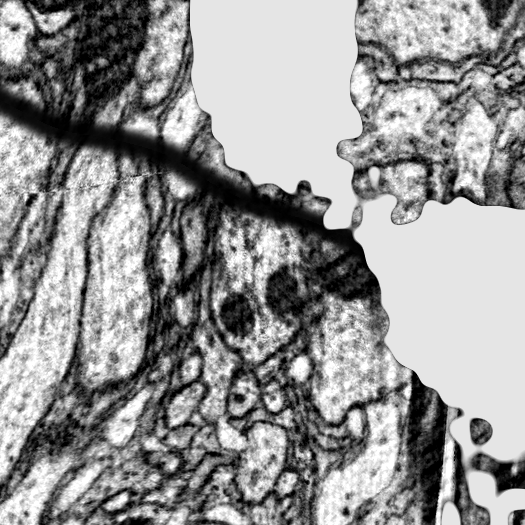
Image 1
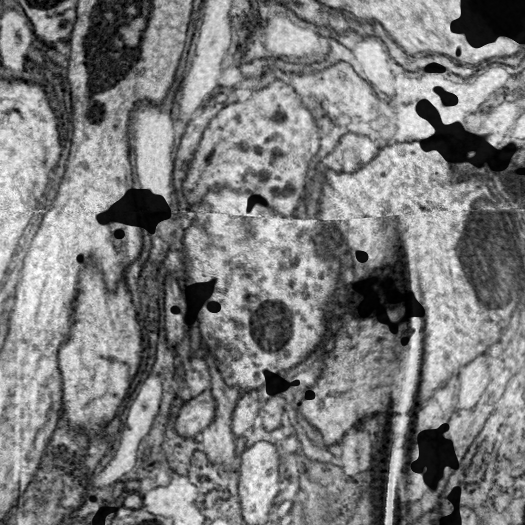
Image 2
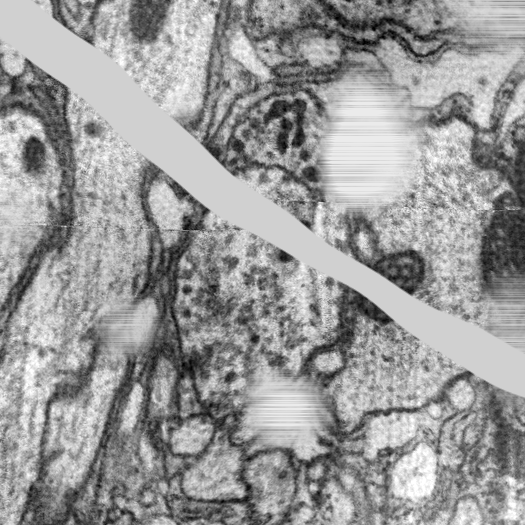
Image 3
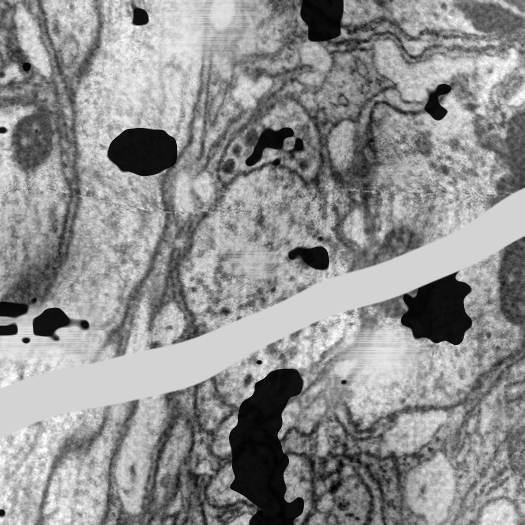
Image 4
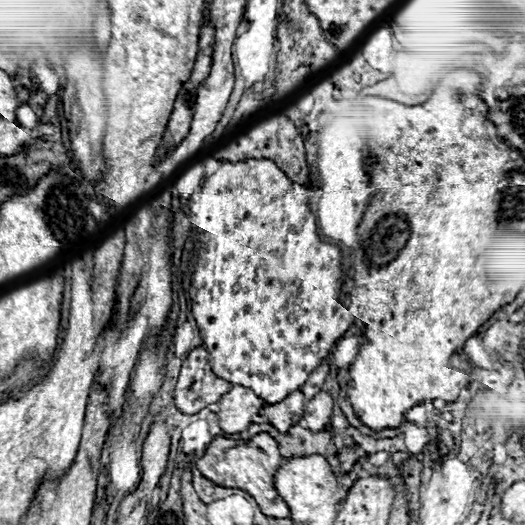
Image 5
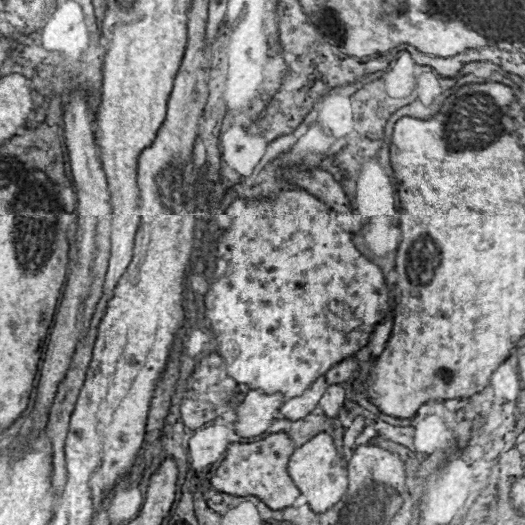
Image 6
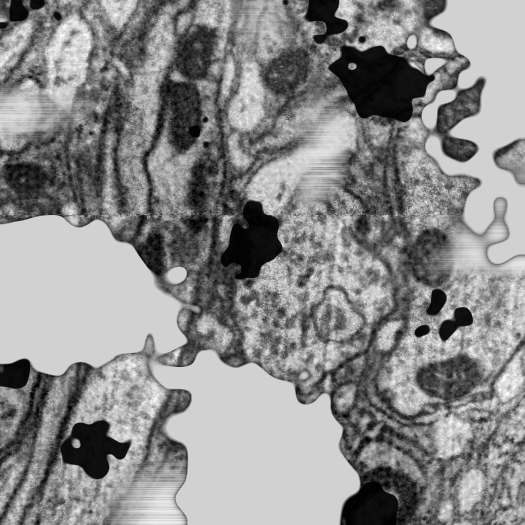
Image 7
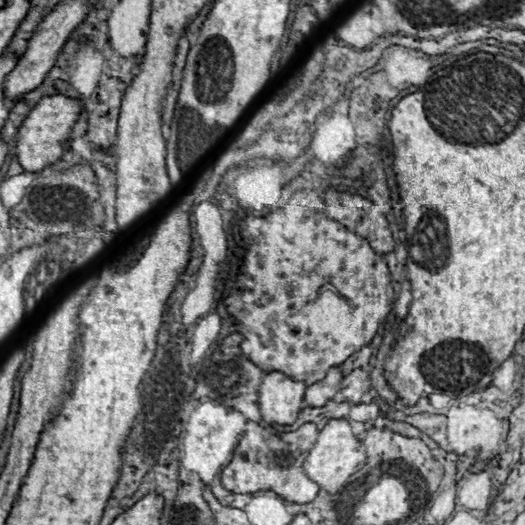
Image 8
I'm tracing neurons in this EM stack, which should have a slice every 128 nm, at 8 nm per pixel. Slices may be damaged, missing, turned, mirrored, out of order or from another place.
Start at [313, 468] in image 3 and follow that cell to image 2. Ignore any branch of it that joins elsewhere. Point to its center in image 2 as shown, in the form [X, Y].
[294, 488]

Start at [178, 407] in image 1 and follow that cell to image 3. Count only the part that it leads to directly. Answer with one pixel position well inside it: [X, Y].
[190, 438]

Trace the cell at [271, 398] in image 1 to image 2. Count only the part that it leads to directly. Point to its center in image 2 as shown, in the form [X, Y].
[270, 417]

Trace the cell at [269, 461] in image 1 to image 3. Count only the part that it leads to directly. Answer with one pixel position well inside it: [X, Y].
[272, 483]

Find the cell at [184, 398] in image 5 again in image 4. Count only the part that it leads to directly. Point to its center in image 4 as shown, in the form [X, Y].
[211, 411]

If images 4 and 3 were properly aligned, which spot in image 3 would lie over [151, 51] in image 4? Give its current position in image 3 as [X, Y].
[173, 44]

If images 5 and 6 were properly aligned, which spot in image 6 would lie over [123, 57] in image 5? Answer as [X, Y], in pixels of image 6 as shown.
[113, 43]

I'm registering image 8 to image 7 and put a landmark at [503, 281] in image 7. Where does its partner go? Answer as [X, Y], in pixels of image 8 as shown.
[491, 270]

